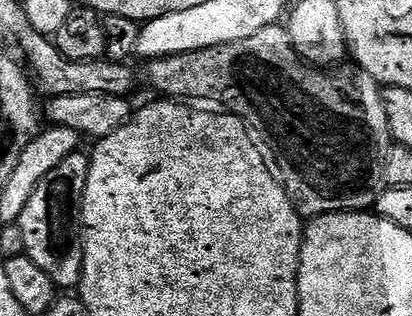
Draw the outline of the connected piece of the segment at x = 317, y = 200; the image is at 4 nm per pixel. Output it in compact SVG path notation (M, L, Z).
M280 24L271 26L270 28L262 28L262 32L257 32L255 36L250 36L250 40L242 40L229 46L206 48L198 52L186 52L182 56L154 58L147 63L147 66L148 82L160 93L157 95L163 96L168 100L196 100L192 98L201 98L204 101L201 103L215 104L217 107L223 108L227 113L235 114L236 117L243 120L249 131L270 151L267 159L269 166L272 168L272 173L279 178L281 186L288 193L292 207L305 219L320 218L324 214L368 212L375 207L378 196L385 188L386 152L394 143L392 133L388 127L388 121L386 120L386 104L384 103L382 87L379 82L374 81L359 66L355 64L344 64L339 68L317 68L313 66L312 63L306 62L301 58L300 53L294 48L294 44L290 44L288 31Z

